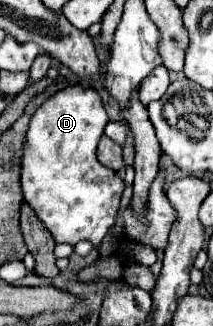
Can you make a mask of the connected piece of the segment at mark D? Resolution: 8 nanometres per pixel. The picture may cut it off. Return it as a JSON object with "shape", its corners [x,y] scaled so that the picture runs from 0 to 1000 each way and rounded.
{"shape":[[[329,261],[225,298],[150,353],[103,463],[103,592],[263,745],[423,739],[469,764],[545,678],[582,555],[451,488],[451,445],[507,377],[498,334],[441,273]]]}

